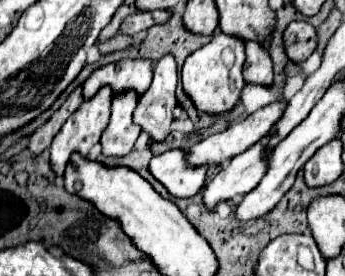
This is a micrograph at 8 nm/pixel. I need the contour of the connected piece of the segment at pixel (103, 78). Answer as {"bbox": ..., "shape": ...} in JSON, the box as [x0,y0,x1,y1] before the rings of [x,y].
{"bbox":[83,58,153,98],"shape":[[[125,58],[125,62],[105,64],[85,80],[83,96],[91,98],[103,84],[109,84],[113,92],[135,90],[143,94],[153,80],[153,62],[147,58]]]}

